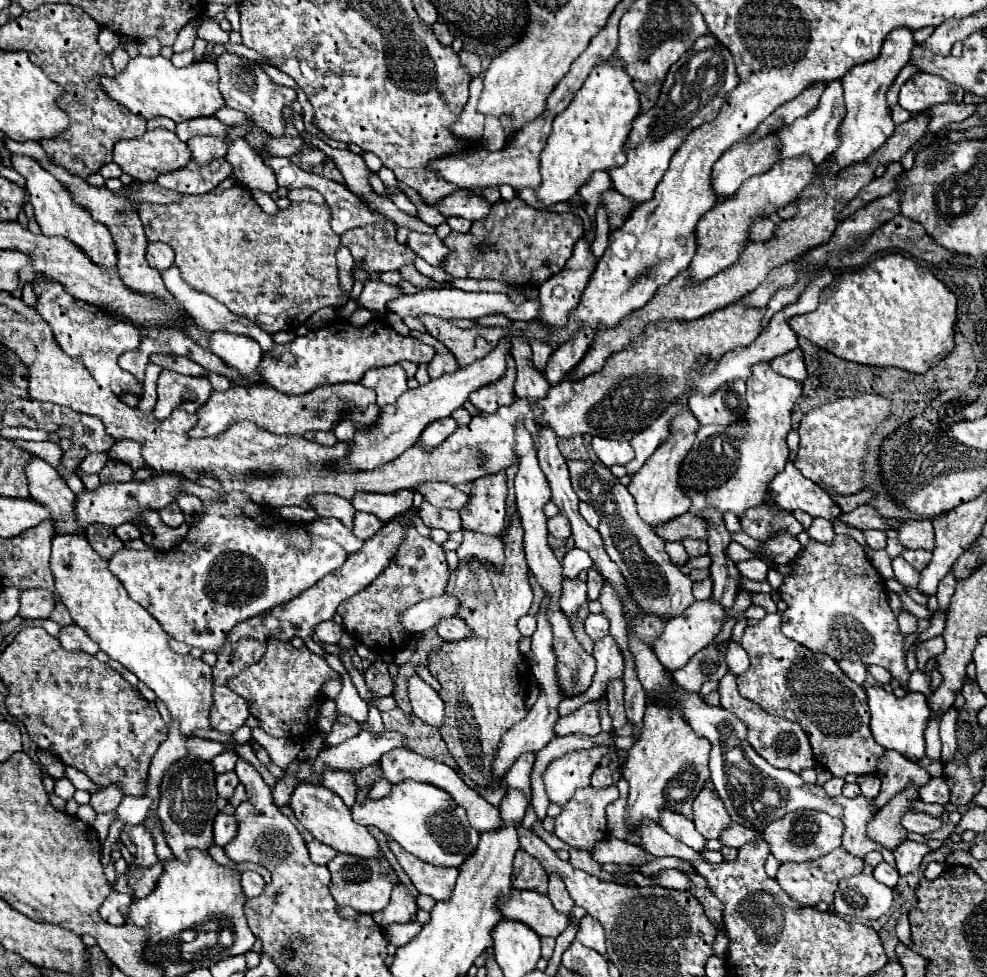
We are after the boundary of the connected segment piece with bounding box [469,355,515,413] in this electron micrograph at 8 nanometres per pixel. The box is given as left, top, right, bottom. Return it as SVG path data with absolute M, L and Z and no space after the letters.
M507 355L505 375L499 377L495 383L489 383L487 387L473 391L469 395L469 401L483 413L495 413L499 407L511 405L515 401L513 385L515 385L515 359L511 355Z

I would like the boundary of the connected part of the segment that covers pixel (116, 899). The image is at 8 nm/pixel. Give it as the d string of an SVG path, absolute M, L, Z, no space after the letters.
M111 893L105 903L99 907L99 915L103 917L103 921L107 921L109 925L125 925L127 917L125 917L125 909L131 905L131 897L123 895L123 893Z

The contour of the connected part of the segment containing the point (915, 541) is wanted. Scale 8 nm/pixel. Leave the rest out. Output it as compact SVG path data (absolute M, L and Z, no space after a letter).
M927 519L907 521L899 529L899 541L905 545L905 549L933 551L935 537L933 537L933 525L931 525L931 521L927 521Z

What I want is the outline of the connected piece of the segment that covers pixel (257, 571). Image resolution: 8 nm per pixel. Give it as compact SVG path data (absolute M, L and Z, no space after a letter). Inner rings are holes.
M239 491L221 495L223 501L219 503L203 503L205 515L199 519L199 523L189 527L185 541L175 551L165 553L153 547L145 551L131 551L123 547L109 559L111 573L123 583L127 593L159 621L171 639L183 641L203 651L219 651L227 639L227 633L237 623L263 615L271 607L297 597L303 589L309 589L321 577L333 569L339 569L347 559L347 553L329 539L311 537L313 547L309 551L291 549L291 545L283 539L283 529L291 527L291 523L279 519L277 511L273 513L271 509L261 513L261 507ZM223 591L233 591L233 605L229 603L229 595L223 595Z

